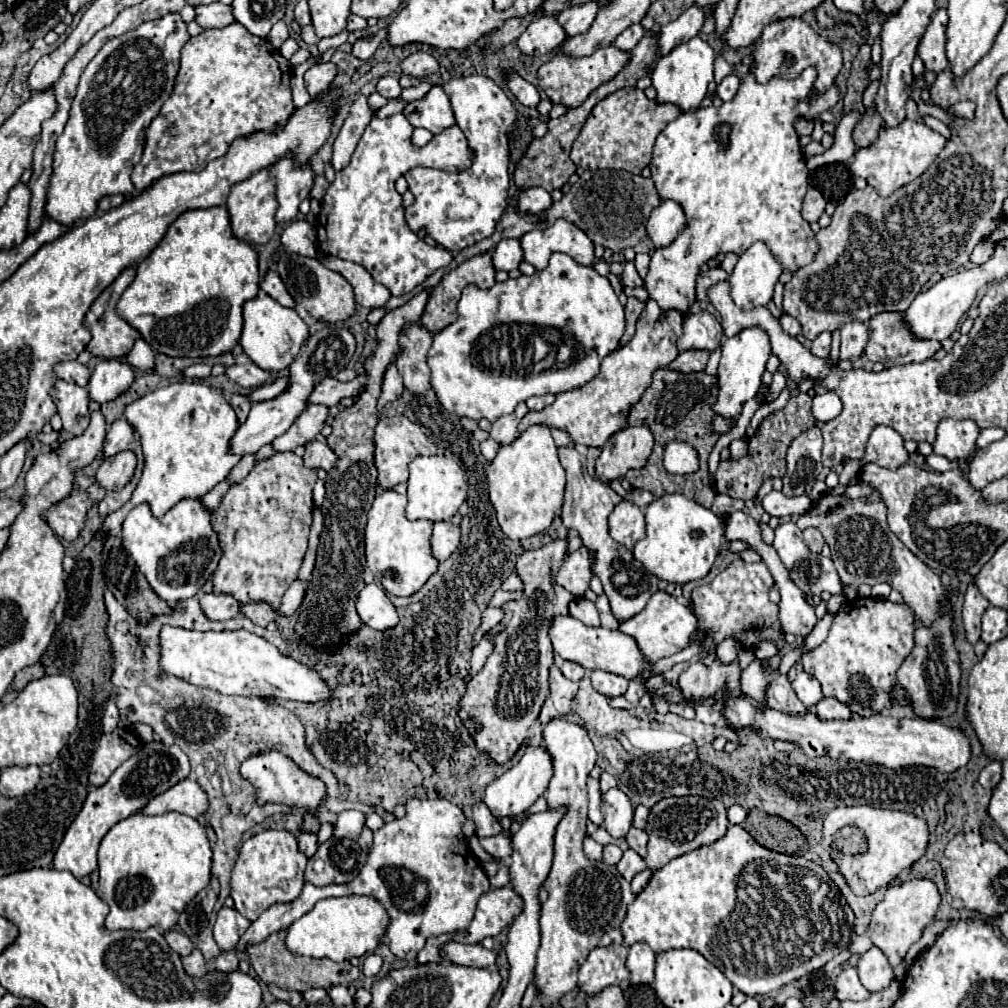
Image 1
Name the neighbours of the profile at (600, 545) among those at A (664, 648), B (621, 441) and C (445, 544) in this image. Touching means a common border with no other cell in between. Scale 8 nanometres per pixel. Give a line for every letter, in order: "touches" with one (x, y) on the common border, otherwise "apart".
A: touches (641, 609)
B: touches (601, 480)
C: apart

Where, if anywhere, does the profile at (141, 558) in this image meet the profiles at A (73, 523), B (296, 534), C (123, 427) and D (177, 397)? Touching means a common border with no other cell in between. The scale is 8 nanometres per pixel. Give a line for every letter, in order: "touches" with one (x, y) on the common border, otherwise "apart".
A: apart
B: touches (220, 544)
C: apart
D: touches (151, 509)

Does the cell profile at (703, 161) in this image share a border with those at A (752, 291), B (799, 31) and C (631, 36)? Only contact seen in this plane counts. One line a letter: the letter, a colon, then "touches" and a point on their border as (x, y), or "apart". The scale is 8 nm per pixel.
A: touches (769, 250)
B: touches (793, 77)
C: apart

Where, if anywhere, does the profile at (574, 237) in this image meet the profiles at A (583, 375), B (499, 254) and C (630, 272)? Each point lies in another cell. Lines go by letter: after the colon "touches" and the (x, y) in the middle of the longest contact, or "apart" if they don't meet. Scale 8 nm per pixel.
A: touches (565, 254)
B: touches (522, 249)
C: apart

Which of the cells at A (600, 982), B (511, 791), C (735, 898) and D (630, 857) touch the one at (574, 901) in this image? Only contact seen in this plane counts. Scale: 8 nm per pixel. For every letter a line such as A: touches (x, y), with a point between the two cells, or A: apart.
A: touches (583, 963)
B: touches (551, 768)
C: touches (627, 907)
D: touches (621, 875)

